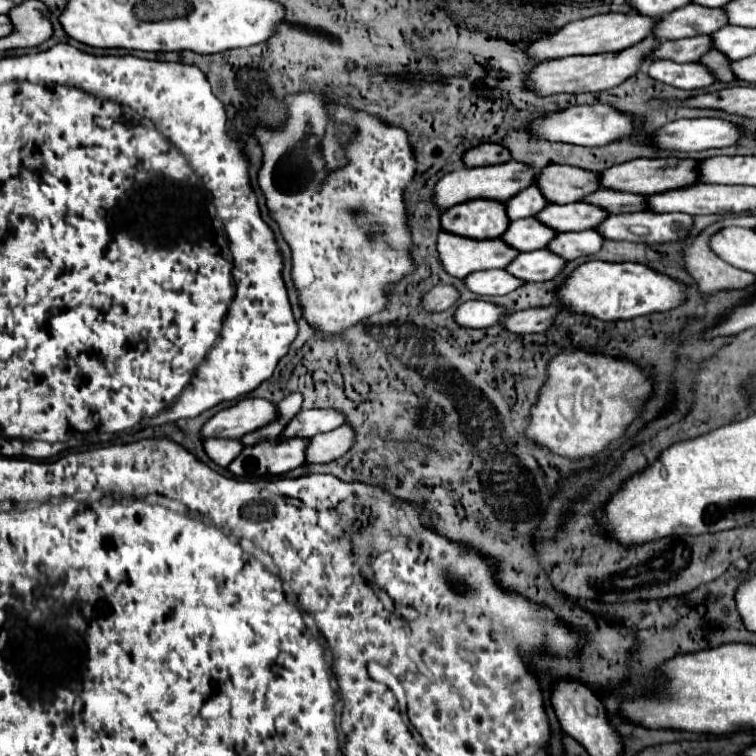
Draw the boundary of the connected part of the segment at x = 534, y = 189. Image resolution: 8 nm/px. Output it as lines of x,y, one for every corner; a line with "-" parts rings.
532,184
532,186
528,186
528,190
522,190
520,194
516,194
516,198
510,198
506,202
506,210
508,210
510,220
520,220
520,218
536,216
548,204
550,202
542,194
542,190
536,184

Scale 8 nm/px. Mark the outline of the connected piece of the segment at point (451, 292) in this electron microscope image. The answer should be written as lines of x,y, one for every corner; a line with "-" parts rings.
434,286
428,294
424,294
422,302
424,306
428,306
428,310
448,310
450,306
456,306
460,298
460,292
454,286

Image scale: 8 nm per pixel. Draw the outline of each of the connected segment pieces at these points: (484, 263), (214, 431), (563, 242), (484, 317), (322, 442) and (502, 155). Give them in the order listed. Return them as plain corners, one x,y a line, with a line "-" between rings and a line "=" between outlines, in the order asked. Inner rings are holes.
446,230
438,234
438,252
444,270
458,278
466,278
478,270
506,268
520,254
502,238
476,240
=
244,398
238,404
224,408
212,416
202,428
202,438
242,438
276,422
278,418
280,412
276,404
264,398
=
592,228
584,232
562,232
548,244
548,248
568,260
574,260
580,256
598,254
604,242
606,238
596,228
=
470,300
456,308
454,318
460,326
468,328
488,328
494,324
502,324
510,314
506,314
504,306
496,306
486,300
=
344,424
332,432
316,434
312,438
308,450
306,450
306,462
316,464
316,462
332,462
344,456
356,440
356,430
350,424
=
480,144
472,150
468,150
468,154
464,154
464,164
470,168
492,166
492,164
504,164
510,158
512,158
510,150
500,144

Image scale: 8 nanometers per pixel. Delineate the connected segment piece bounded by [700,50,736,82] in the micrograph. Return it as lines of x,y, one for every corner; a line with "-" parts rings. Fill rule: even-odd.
710,50
704,58
700,58
706,66
714,66
714,70
716,70
716,74
718,74
718,78
722,80
722,82
734,82
736,80
736,76
734,76
734,72
730,70
730,58
724,54
724,52
720,52
720,50

